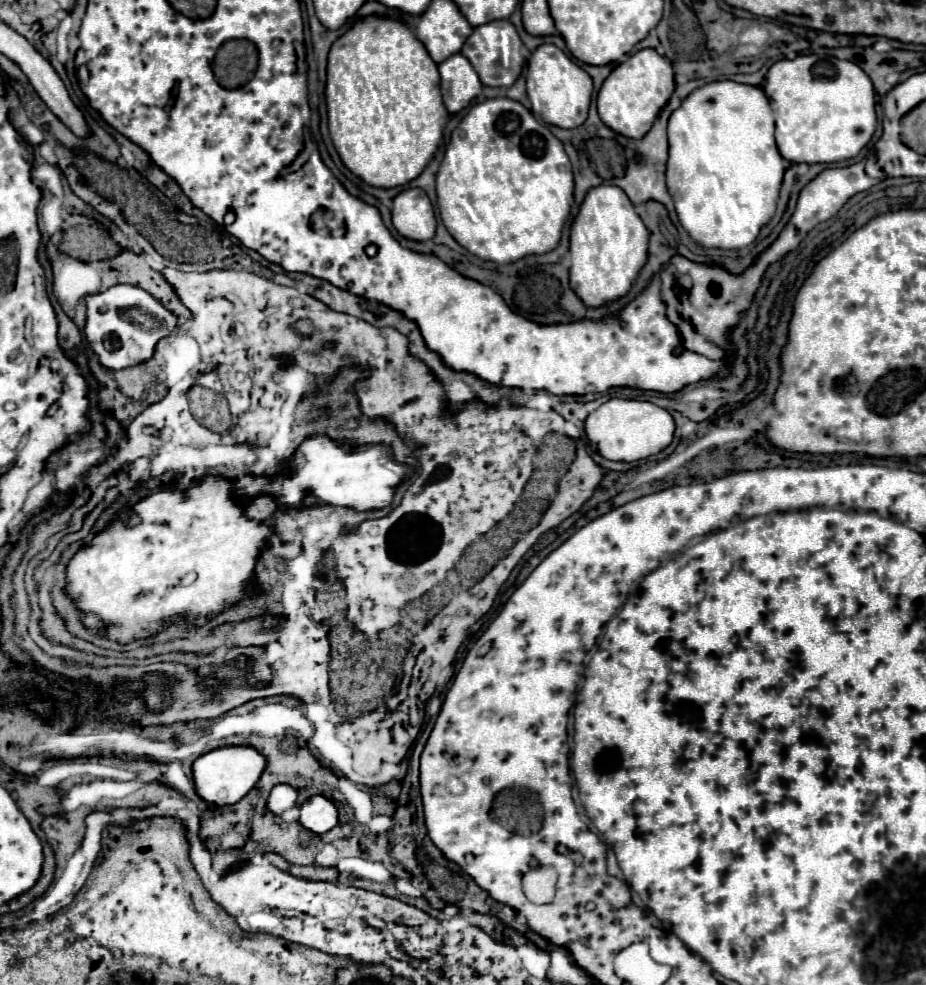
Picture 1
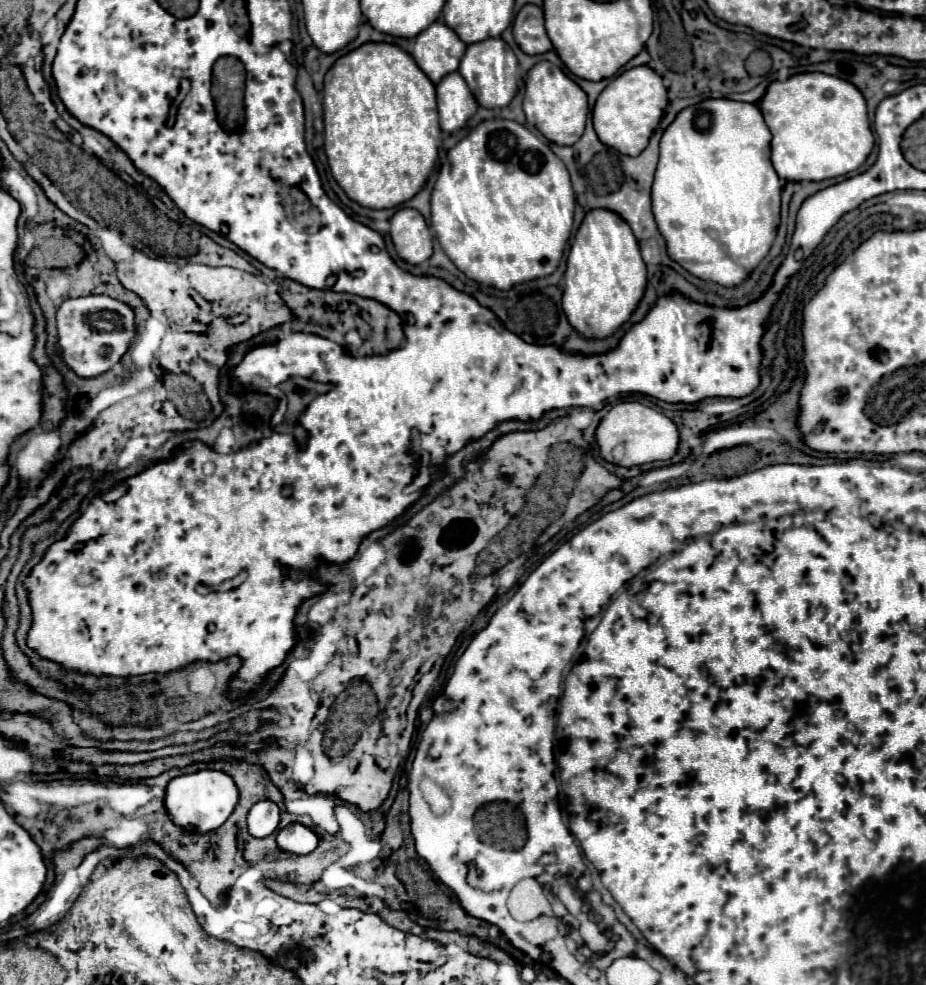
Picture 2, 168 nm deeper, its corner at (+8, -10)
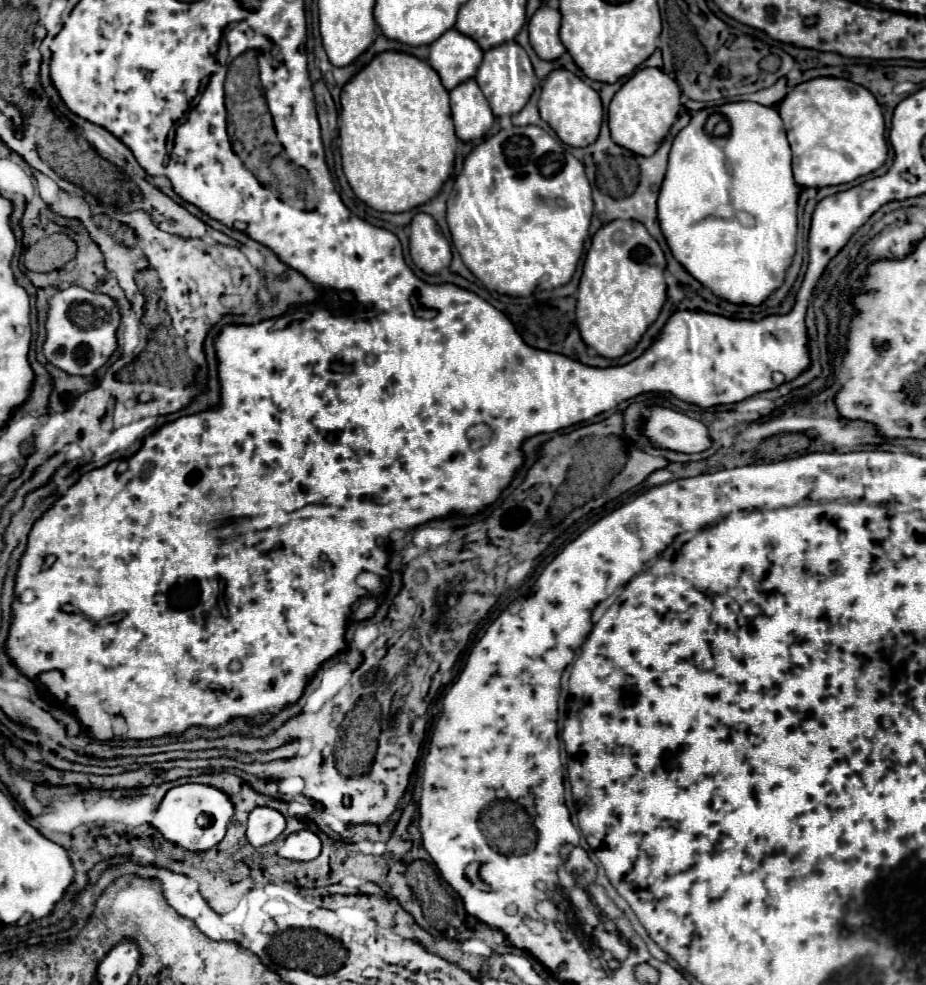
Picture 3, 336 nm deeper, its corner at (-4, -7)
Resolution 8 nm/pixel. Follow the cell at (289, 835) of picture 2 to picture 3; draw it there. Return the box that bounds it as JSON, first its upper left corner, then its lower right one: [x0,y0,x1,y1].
[278,829,322,861]

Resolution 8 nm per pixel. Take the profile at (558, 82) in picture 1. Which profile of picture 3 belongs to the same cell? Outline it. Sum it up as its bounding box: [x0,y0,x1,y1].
[538,69,604,147]

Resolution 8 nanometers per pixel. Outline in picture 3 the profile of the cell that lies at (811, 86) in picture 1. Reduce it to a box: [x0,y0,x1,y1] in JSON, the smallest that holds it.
[776,77,888,187]

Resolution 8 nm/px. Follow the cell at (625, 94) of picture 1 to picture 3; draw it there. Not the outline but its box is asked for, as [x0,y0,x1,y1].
[608,69,680,157]

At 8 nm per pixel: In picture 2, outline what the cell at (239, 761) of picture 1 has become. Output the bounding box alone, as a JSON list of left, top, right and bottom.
[164,770,238,832]

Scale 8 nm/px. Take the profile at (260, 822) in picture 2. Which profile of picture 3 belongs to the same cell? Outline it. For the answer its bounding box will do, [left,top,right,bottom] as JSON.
[246,807,286,847]

